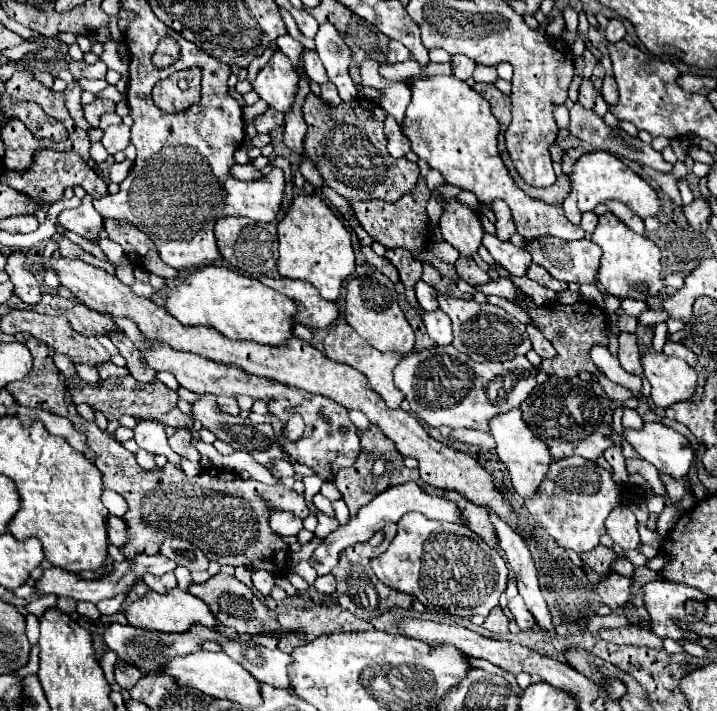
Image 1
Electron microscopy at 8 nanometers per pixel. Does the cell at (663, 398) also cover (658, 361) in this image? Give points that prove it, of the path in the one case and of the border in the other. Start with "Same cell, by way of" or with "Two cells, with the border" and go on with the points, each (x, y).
Same cell, by way of (668, 381)

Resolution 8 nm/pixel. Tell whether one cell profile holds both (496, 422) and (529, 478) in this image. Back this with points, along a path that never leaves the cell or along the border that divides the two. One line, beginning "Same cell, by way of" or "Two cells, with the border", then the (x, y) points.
Same cell, by way of (524, 466)

